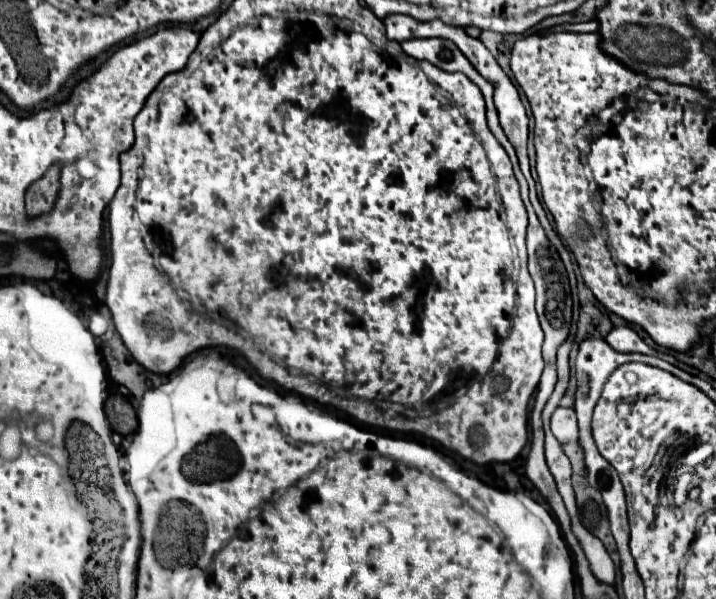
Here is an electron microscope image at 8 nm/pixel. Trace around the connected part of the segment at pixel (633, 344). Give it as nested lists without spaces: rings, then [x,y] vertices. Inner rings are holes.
[[[626,326],[612,328],[612,332],[606,336],[606,342],[616,352],[642,352],[642,354],[648,354],[646,342],[632,328],[626,328]]]

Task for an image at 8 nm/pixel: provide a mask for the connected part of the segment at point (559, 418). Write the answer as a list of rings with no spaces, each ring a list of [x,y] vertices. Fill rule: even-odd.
[[[558,408],[552,414],[552,434],[562,442],[578,442],[578,422],[576,422],[576,414],[574,408]]]

